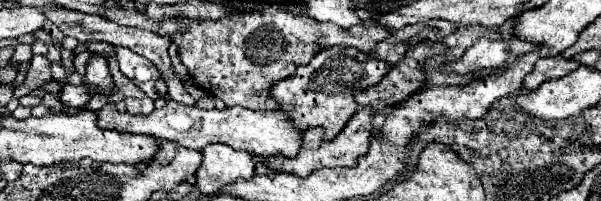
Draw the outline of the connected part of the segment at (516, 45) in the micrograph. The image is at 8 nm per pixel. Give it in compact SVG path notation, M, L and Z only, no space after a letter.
M480 38L472 48L466 50L466 54L452 62L444 64L444 68L452 68L458 74L468 74L468 72L480 72L480 70L492 70L492 68L502 68L504 64L512 62L514 58L532 52L538 48L536 44L510 38L510 40L486 40Z

